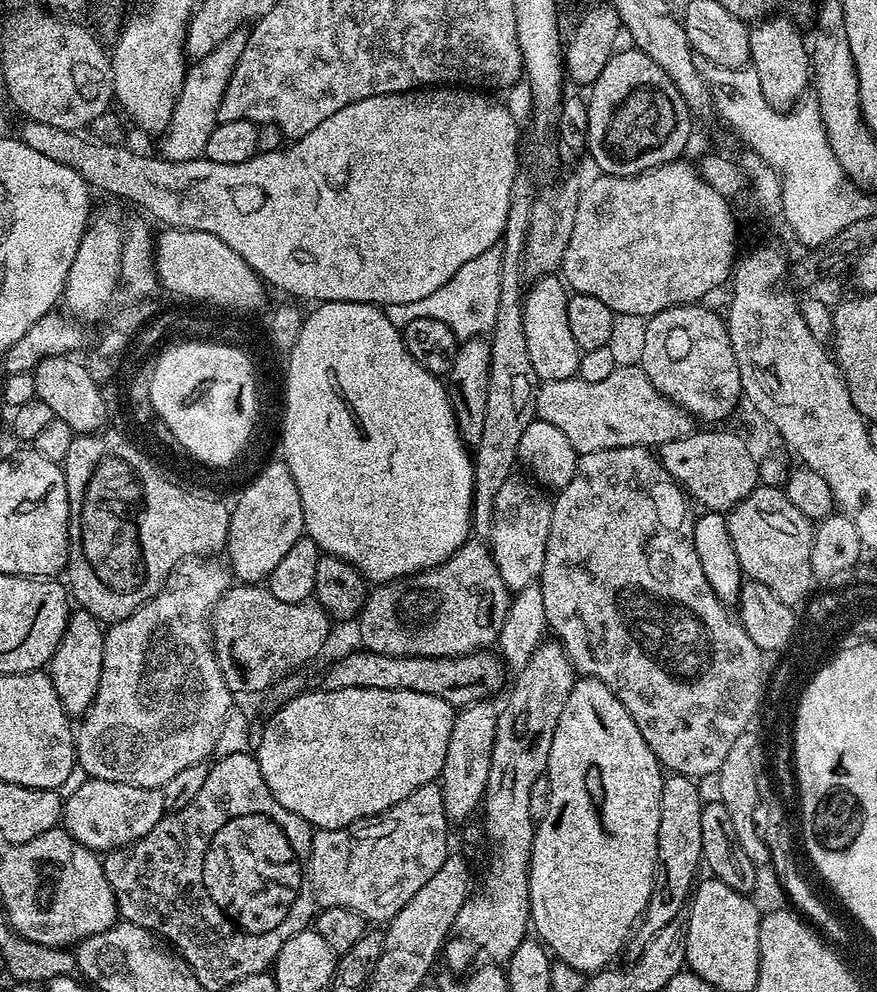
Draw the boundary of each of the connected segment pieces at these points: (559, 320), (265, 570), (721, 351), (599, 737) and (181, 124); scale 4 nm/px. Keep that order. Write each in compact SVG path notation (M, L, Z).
M549 274L531 281L522 303L522 326L526 330L526 347L530 353L530 366L534 366L537 381L570 380L578 373L581 350L574 342L566 306L570 295L559 275Z
M283 462L269 468L268 472L260 468L259 472L239 491L240 497L237 498L236 505L233 503L230 508L232 517L228 527L228 543L226 545L228 560L226 559L226 564L231 575L239 583L259 585L261 582L267 581L274 566L278 566L278 562L282 562L282 558L290 551L290 546L294 546L294 542L298 542L298 538L305 535L302 498L298 498L298 486L294 486L294 478Z
M700 302L677 304L675 308L667 308L647 317L646 346L642 349L639 367L643 368L652 385L663 396L672 400L679 408L687 410L689 416L697 421L724 420L735 410L736 403L741 403L744 387L734 350L730 346L725 317L721 313L719 316L712 308L703 308L704 306Z
M580 676L570 690L570 698L566 698L566 706L558 717L558 727L554 729L554 742L550 742L550 758L548 759L548 801L546 814L539 817L535 825L536 836L532 839L532 853L528 867L528 897L532 918L531 927L545 948L555 959L574 966L574 970L591 974L602 972L613 963L612 960L628 944L632 932L637 931L646 906L650 902L650 894L656 881L656 859L658 858L658 818L660 817L660 799L662 786L666 779L662 765L657 760L654 750L646 746L646 738L642 738L642 730L634 726L634 718L630 718L630 710L622 706L622 702L602 682L593 676Z
M239 28L230 33L225 40L210 54L195 61L187 69L181 92L176 98L173 108L173 116L170 118L167 131L163 133L164 141L158 149L159 155L165 160L174 162L186 162L187 160L199 160L204 155L206 138L216 129L218 123L218 106L222 104L222 98L226 92L226 86L230 82L230 74L234 72L234 66L238 58L242 58L242 50L246 50L249 29Z

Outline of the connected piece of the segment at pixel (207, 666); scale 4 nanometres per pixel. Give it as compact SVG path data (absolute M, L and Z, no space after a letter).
M192 558L181 563L174 573L174 580L180 583L180 588L165 587L153 600L147 600L138 610L134 610L127 618L119 620L105 631L102 682L98 682L98 694L74 732L76 762L79 767L86 770L89 778L106 782L126 782L130 786L143 788L163 789L164 784L170 782L170 778L174 778L174 774L186 770L186 766L205 763L209 759L207 756L211 757L215 753L218 734L222 731L222 722L226 722L228 713L234 708L232 704L234 693L226 686L220 663L216 660L216 649L212 646L212 611L230 587L229 569L221 561L220 564L216 558Z

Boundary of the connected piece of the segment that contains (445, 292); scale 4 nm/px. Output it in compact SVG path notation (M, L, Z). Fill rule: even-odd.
M503 243L490 246L490 250L485 250L483 254L478 254L478 258L460 267L458 274L454 274L450 282L438 286L434 294L429 294L419 302L387 305L386 311L390 322L402 330L418 318L438 318L438 322L446 322L446 326L454 330L456 339L460 342L491 333L494 318L498 318L498 294L502 290L503 249Z

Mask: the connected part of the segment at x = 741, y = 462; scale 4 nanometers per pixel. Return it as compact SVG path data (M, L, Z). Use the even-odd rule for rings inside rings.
M694 430L688 436L659 445L658 455L676 483L695 503L697 500L701 504L701 509L709 512L731 512L735 504L756 489L760 480L757 457L752 457L747 442L736 432Z

